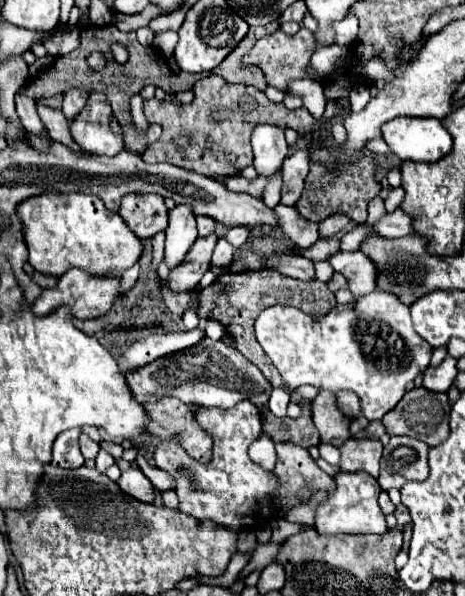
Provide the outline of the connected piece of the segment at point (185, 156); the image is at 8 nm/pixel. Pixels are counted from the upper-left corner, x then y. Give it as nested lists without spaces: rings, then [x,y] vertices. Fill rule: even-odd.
[[[208,76],[198,80],[194,84],[194,100],[190,104],[160,102],[156,98],[144,100],[144,114],[148,122],[160,124],[164,132],[160,140],[156,140],[152,146],[146,148],[142,158],[148,162],[170,162],[182,166],[184,170],[200,172],[206,176],[234,176],[240,174],[246,166],[250,166],[254,160],[250,148],[250,134],[254,126],[260,122],[270,122],[280,128],[294,128],[300,134],[321,128],[321,121],[313,118],[306,108],[288,110],[284,104],[270,102],[262,90],[248,84],[230,84],[220,76]],[[176,132],[184,132],[186,136],[196,136],[196,144],[190,144],[184,150],[172,148],[168,140],[176,136]],[[204,134],[212,140],[214,148],[210,150],[202,148]],[[222,148],[226,152],[222,152]]]

